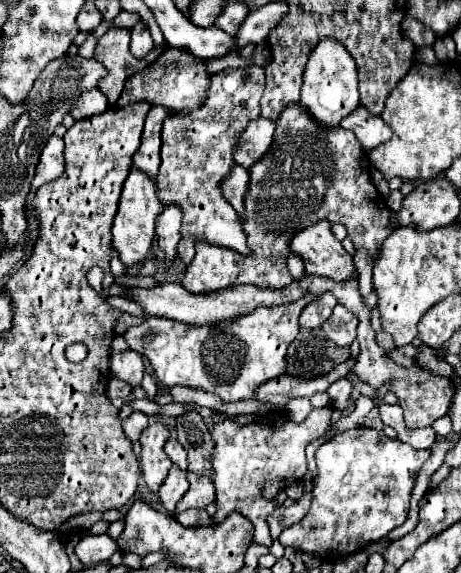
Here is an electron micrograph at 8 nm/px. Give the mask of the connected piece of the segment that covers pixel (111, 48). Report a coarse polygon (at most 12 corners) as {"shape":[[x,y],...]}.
{"shape":[[112,26],[98,40],[94,56],[110,74],[98,82],[110,104],[118,100],[126,78],[144,70],[146,62],[130,54],[128,30]]}

